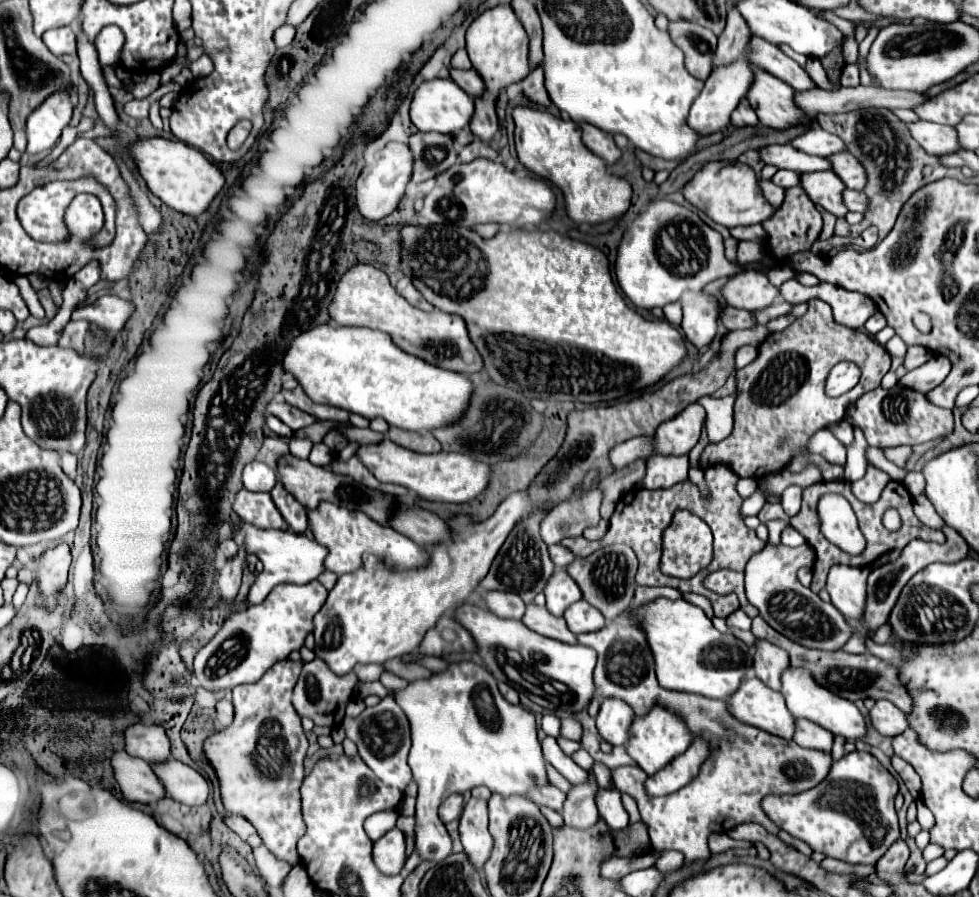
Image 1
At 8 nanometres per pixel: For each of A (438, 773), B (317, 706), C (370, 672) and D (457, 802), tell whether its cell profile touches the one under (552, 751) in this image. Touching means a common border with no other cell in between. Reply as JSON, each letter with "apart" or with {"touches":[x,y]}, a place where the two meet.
{"A":{"touches":[542,752]},"B":"apart","C":"apart","D":"apart"}

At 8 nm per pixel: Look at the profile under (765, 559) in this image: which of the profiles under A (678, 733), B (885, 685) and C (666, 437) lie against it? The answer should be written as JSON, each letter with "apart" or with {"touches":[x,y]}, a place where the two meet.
{"A":"apart","B":{"touches":[794,640]},"C":"apart"}

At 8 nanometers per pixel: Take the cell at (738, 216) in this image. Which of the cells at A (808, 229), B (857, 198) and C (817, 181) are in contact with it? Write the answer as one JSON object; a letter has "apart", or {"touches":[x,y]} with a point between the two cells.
{"A":{"touches":[769,217]},"B":"apart","C":"apart"}

